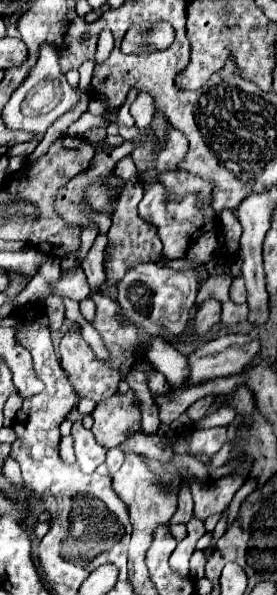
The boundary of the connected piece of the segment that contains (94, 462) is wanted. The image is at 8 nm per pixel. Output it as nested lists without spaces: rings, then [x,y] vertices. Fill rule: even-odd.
[[[80,421],[72,427],[72,439],[74,439],[74,451],[78,457],[78,465],[82,471],[94,471],[100,463],[104,463],[106,449],[96,443],[92,431],[84,429]]]

